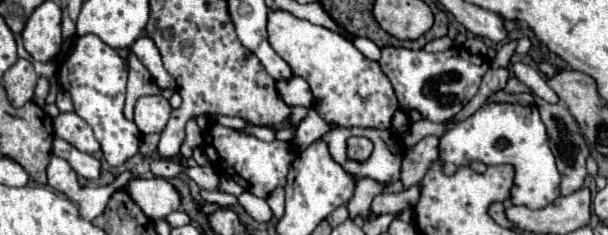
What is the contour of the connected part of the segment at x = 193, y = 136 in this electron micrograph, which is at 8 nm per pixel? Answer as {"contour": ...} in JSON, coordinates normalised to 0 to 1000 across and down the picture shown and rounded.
{"contour":[[[316,498],[309,515],[309,532],[306,532],[306,600],[303,600],[306,634],[299,634],[299,660],[309,677],[316,660],[316,643],[319,643],[319,626],[326,626],[332,600],[336,600],[336,557],[329,549],[322,498]]]}

